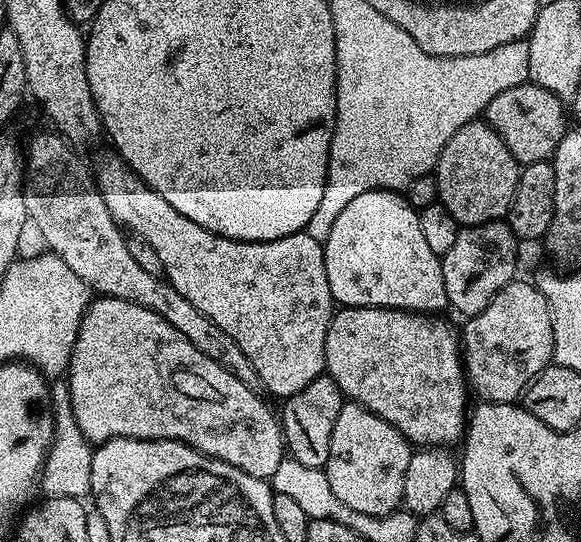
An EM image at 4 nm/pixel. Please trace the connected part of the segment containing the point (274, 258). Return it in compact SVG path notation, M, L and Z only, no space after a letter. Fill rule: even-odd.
M112 159L96 174L97 188L121 229L132 236L147 239L152 249L163 262L163 276L183 299L189 300L211 323L216 323L222 331L227 331L243 355L251 359L251 367L259 375L263 389L274 393L280 399L287 399L303 387L307 387L316 377L325 373L325 340L327 327L335 312L335 302L331 295L331 283L327 283L327 263L325 246L311 239L308 231L292 233L274 241L236 241L191 223L187 215L179 215L159 191L147 187L124 161Z

